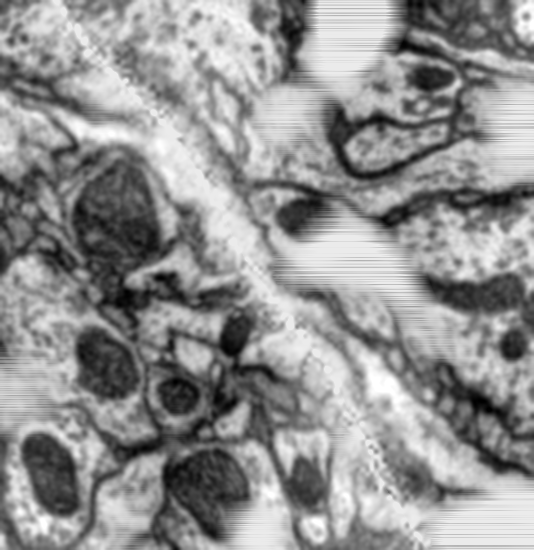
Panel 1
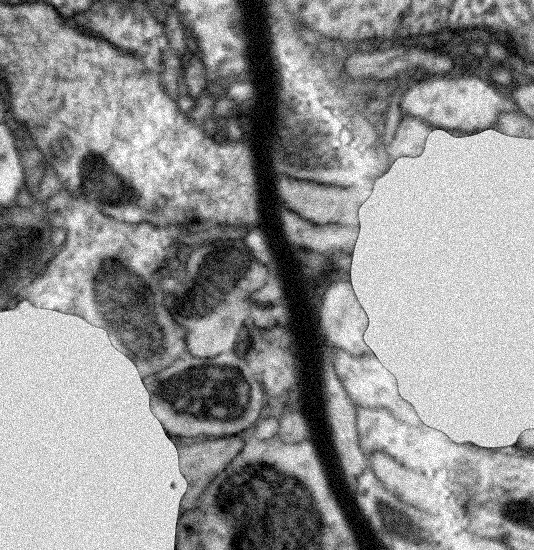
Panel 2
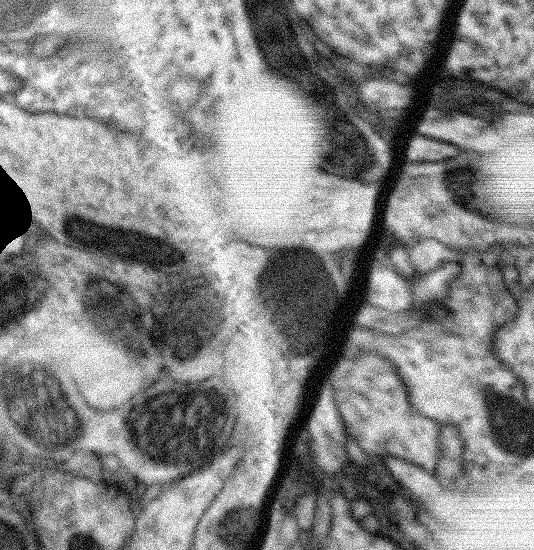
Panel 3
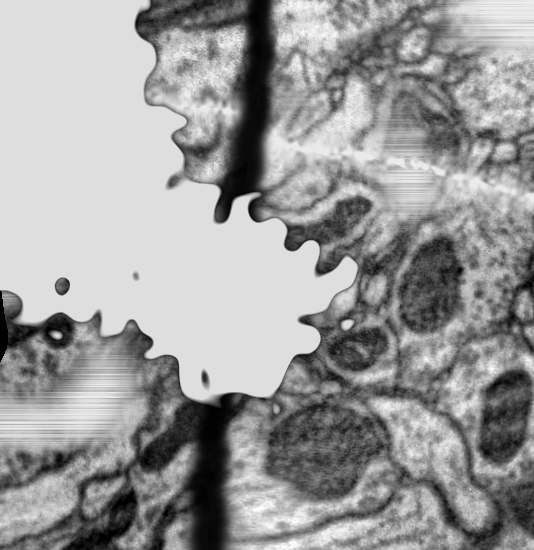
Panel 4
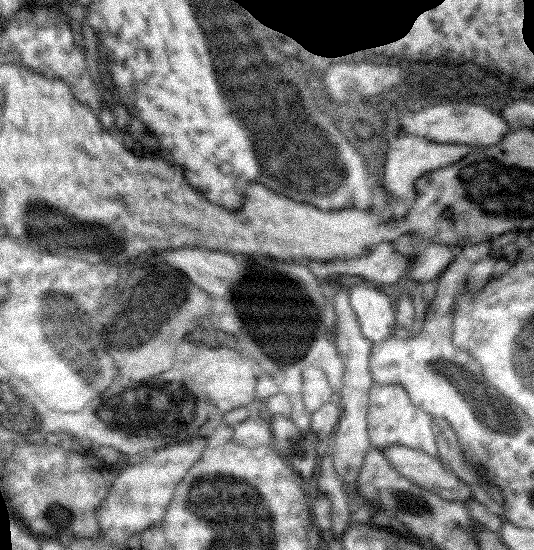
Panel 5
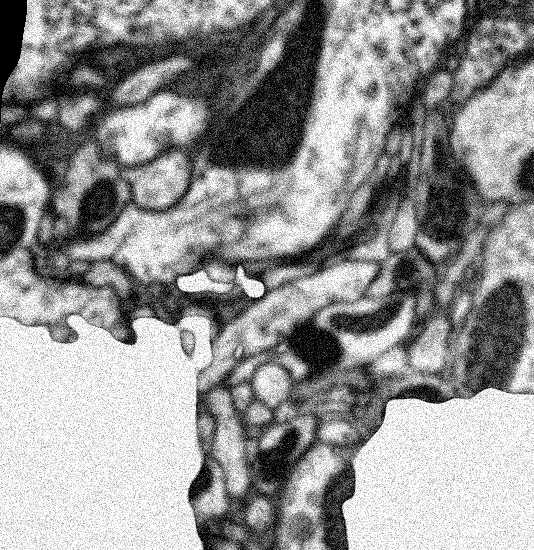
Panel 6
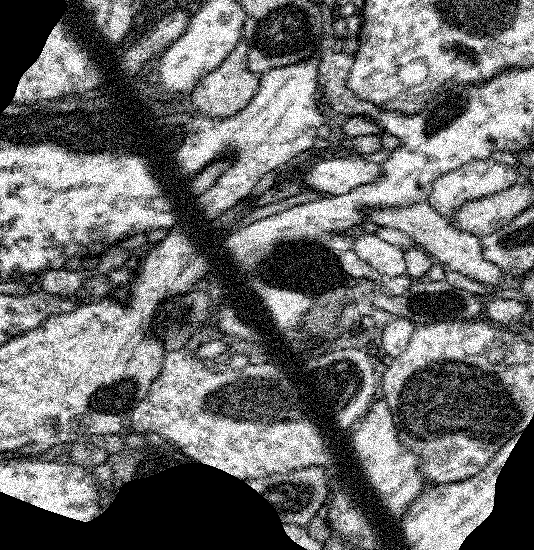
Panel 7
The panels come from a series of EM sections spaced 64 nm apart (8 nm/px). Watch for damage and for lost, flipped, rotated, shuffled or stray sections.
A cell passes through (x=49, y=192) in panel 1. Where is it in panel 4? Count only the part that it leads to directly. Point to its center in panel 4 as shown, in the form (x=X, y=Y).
(x=481, y=149)

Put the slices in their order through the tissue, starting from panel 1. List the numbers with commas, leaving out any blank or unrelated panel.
1, 4, 6, 7, 2, 5, 3

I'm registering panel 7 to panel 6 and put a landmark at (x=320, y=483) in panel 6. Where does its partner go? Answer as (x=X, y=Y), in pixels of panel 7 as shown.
(x=447, y=355)

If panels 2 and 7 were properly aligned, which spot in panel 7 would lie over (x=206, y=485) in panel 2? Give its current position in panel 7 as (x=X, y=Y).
(x=401, y=439)

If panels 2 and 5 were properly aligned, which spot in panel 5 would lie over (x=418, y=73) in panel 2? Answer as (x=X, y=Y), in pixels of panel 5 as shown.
(x=407, y=94)

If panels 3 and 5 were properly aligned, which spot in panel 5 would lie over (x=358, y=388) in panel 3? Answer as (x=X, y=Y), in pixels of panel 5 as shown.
(x=386, y=399)

